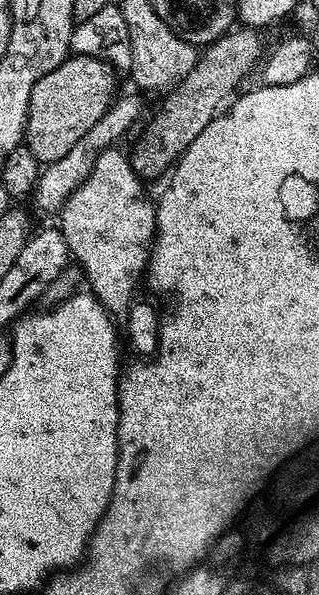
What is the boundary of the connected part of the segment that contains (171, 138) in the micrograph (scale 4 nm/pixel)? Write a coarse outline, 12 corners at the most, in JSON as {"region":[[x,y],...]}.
{"region":[[234,27],[165,94],[130,158],[164,175],[263,58]]}

